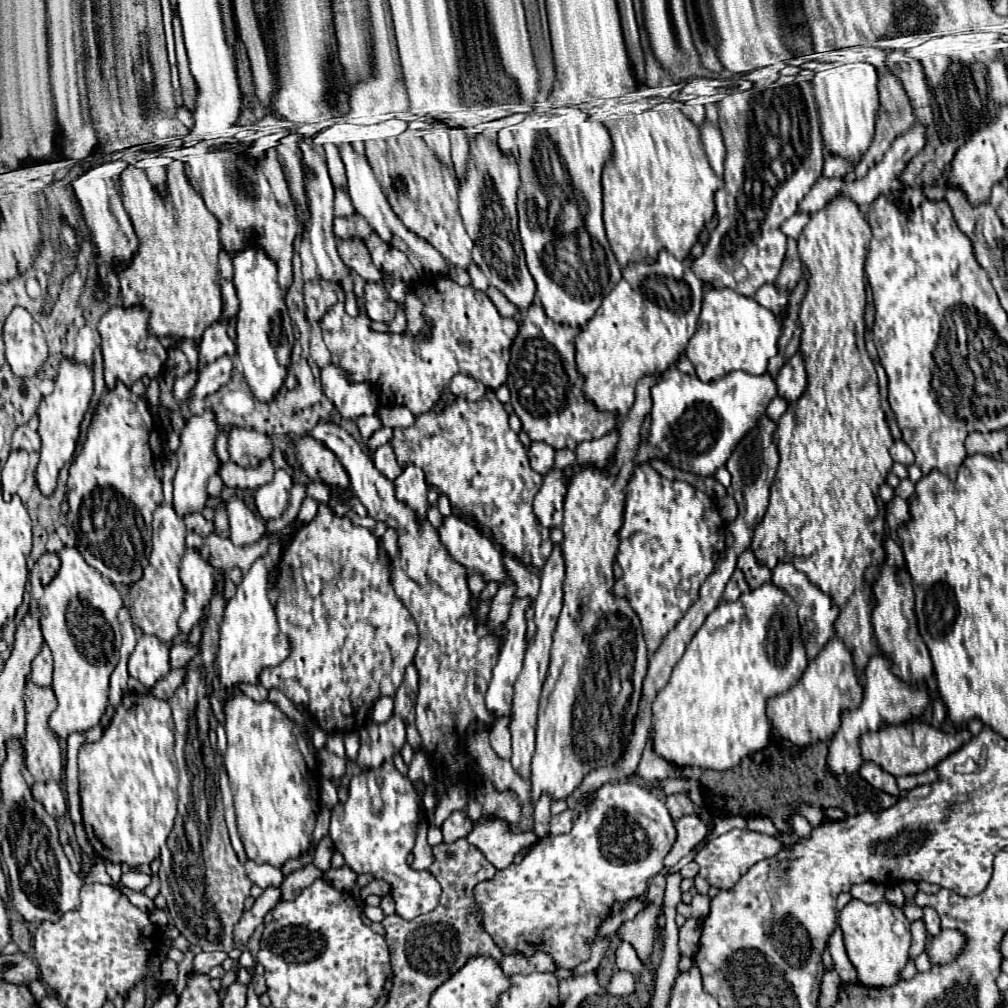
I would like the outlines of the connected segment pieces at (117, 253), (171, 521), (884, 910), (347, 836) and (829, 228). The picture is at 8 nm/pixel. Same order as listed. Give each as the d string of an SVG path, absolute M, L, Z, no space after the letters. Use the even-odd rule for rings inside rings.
M122 160L103 163L94 169L90 169L88 173L84 173L82 177L78 177L72 185L74 185L74 193L80 201L82 207L82 215L92 231L92 241L96 247L96 253L104 255L110 259L110 265L122 265L130 259L130 255L134 255L134 251L138 249L138 237L134 233L132 221L124 209L122 203L122 191L120 191L120 175L128 164ZM94 176L109 177L110 179L94 179Z
M160 503L154 511L154 551L150 555L150 567L146 567L144 577L132 585L134 599L132 599L132 611L136 625L148 633L156 635L158 639L170 643L178 635L178 617L182 613L182 583L178 577L178 565L182 561L182 555L186 553L186 525L184 519L176 513L172 505Z
M852 899L840 911L840 927L844 931L844 945L846 953L856 967L858 981L866 987L890 987L900 981L900 971L908 963L908 949L910 949L910 921L906 915L890 905L888 901L880 903L862 903Z
M384 763L380 769L364 769L350 781L348 799L332 809L330 837L350 869L384 879L388 871L410 869L406 857L412 853L418 823L420 803L412 783L392 763Z
M836 197L836 201L830 201L822 211L810 215L810 223L798 239L800 259L810 275L798 313L802 325L800 353L808 373L808 387L798 401L790 403L778 421L774 443L780 463L770 487L768 511L754 529L752 539L752 551L762 565L774 567L778 561L792 563L840 607L834 629L846 647L850 647L858 669L864 669L868 659L878 653L876 641L872 643L870 583L878 577L878 567L884 559L884 529L874 529L872 523L878 515L878 487L886 481L894 463L888 453L894 441L880 405L878 375L864 343L864 259L870 235L872 229L860 213L860 207L846 197Z

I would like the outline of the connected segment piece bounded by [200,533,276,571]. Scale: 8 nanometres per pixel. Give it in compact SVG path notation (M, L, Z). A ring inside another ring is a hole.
M216 533L208 535L204 539L202 545L201 556L204 561L208 561L214 569L232 569L232 567L240 567L242 571L248 571L250 565L262 557L268 551L268 545L274 543L276 537L272 539L260 539L252 545L244 545L244 547L236 547L230 539L222 539Z

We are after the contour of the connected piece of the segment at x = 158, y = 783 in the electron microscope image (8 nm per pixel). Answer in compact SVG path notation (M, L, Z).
M128 693L122 697L110 725L104 729L100 741L86 745L78 755L78 779L82 819L88 841L96 853L112 863L152 863L160 857L160 847L166 843L178 813L178 769L174 755L175 726L168 701L154 699L152 695L140 697Z

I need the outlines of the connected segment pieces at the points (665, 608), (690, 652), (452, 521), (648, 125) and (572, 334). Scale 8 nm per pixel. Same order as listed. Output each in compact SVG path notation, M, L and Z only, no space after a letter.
M640 463L634 471L634 479L626 487L626 507L624 507L624 523L618 533L620 549L616 561L622 567L622 577L614 585L614 595L626 597L640 617L644 639L650 655L660 647L662 637L682 619L688 607L698 597L700 585L714 571L716 561L724 553L724 537L726 537L724 521L718 513L716 503L694 485L680 479L666 479L658 471L652 469L650 463Z
M772 583L742 593L736 601L722 601L706 617L682 659L674 665L668 685L652 703L654 715L654 751L678 767L710 767L726 771L750 753L764 749L772 741L772 723L766 715L766 703L782 691L788 691L808 667L806 649L800 635L798 603Z
M450 515L444 519L442 527L440 527L440 541L446 547L446 551L450 553L450 557L464 565L468 575L480 575L486 583L498 583L498 587L506 585L510 581L510 577L506 575L504 567L502 567L502 557L498 555L498 549L492 545L492 541L470 521Z
M664 101L640 115L606 123L614 141L614 153L602 172L603 221L620 267L626 267L630 261L652 263L660 249L666 249L678 261L684 261L704 225L716 213L714 193L722 187L722 181L714 175L708 163L698 127L674 103L676 101Z
M532 303L524 313L522 313L522 323L518 329L518 335L512 343L512 357L510 357L510 377L506 381L510 395L512 395L512 407L518 419L522 421L522 429L528 433L532 441L542 441L548 443L554 449L576 449L584 441L600 439L608 433L612 433L618 425L618 415L610 411L600 411L594 403L590 403L582 391L584 377L578 371L576 365L576 335L580 333L580 327L570 327L570 325L560 325L554 323L544 307L540 303Z

